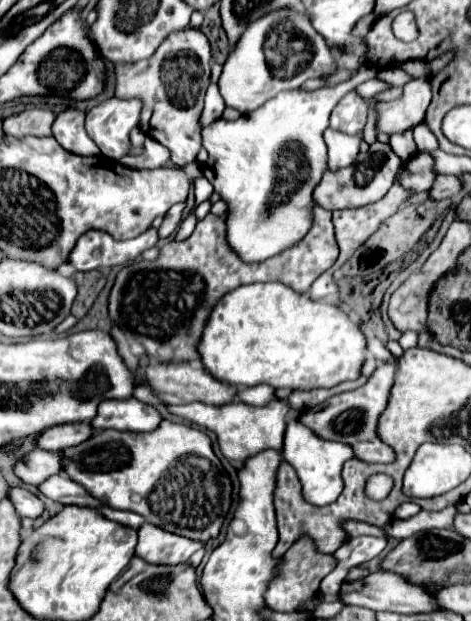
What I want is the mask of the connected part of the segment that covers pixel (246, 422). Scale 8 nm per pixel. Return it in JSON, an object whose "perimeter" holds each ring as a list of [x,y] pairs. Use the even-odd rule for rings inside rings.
{"perimeter":[[[273,400],[265,406],[251,406],[243,402],[229,402],[221,406],[209,406],[203,402],[191,402],[185,406],[167,406],[167,410],[175,416],[181,416],[201,428],[207,428],[215,432],[221,454],[231,462],[231,466],[241,468],[243,460],[253,456],[255,452],[263,452],[267,448],[281,450],[283,446],[283,434],[287,428],[287,414],[289,406],[285,400]]]}

